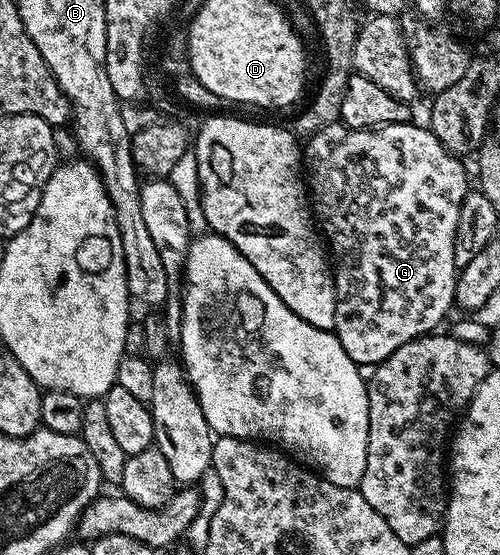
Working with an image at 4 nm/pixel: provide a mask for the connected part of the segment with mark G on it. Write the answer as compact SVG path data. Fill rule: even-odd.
M416 122L406 124L385 124L379 128L347 128L342 123L334 123L307 137L302 148L302 168L306 173L306 191L310 197L310 207L315 223L330 249L330 260L334 265L336 282L336 326L335 333L342 342L342 350L352 361L359 364L381 364L398 346L437 331L448 311L453 311L455 284L458 269L454 262L454 234L458 230L458 214L462 202L470 190L468 172L463 168L461 157L453 156L438 142L431 127L419 128Z

